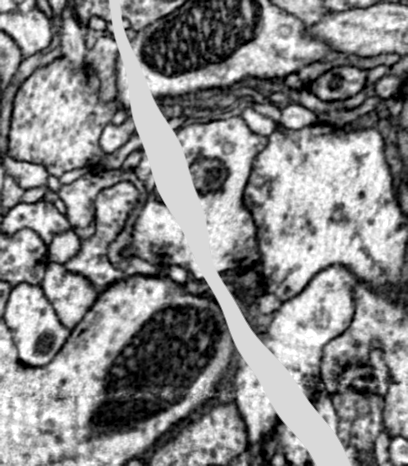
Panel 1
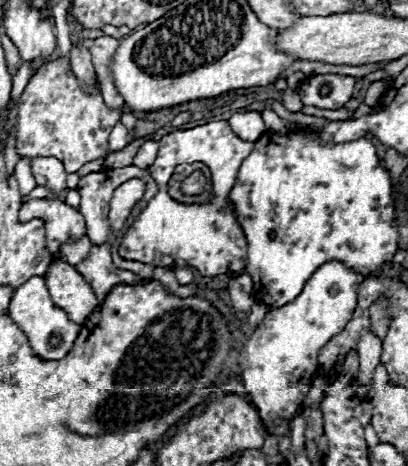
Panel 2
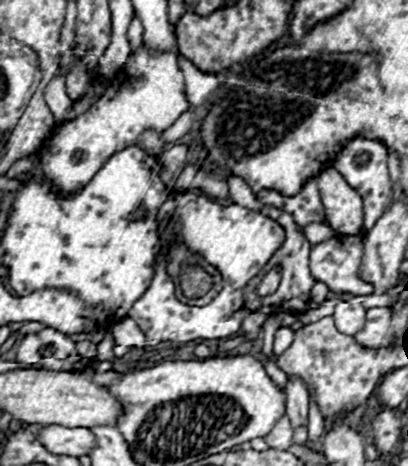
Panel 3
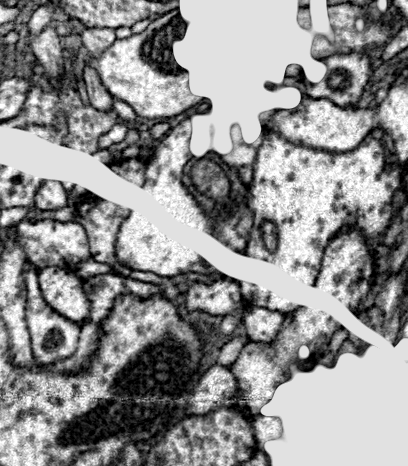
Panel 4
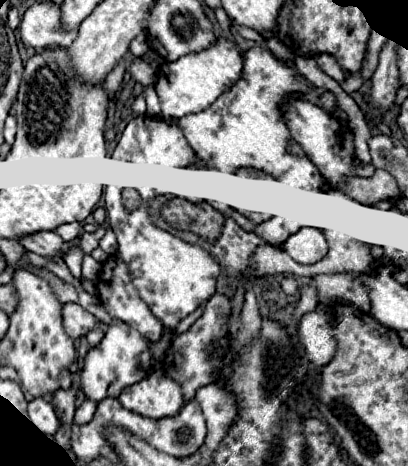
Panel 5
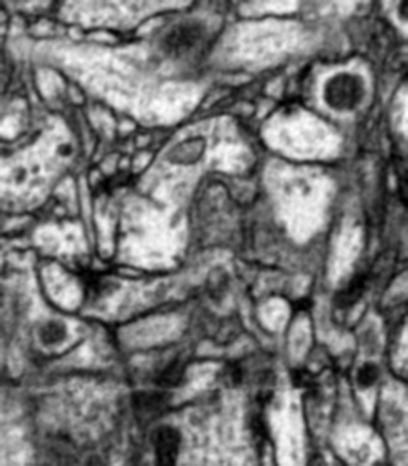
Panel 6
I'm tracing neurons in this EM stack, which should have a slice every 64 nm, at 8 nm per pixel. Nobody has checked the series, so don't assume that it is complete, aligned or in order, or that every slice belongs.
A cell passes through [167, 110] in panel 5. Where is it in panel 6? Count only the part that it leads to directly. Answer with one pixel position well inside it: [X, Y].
[301, 135]

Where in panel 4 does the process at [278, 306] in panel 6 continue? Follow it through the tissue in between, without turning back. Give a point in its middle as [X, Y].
[261, 326]

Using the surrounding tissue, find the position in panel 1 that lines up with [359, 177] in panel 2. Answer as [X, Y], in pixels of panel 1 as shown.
[369, 173]

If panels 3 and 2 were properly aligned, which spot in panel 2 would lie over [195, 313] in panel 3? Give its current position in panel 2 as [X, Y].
[190, 155]

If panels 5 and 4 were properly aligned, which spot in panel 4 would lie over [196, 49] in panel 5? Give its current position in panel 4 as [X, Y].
[337, 105]

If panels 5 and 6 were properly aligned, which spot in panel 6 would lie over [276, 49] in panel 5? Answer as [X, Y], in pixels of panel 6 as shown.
[389, 171]

